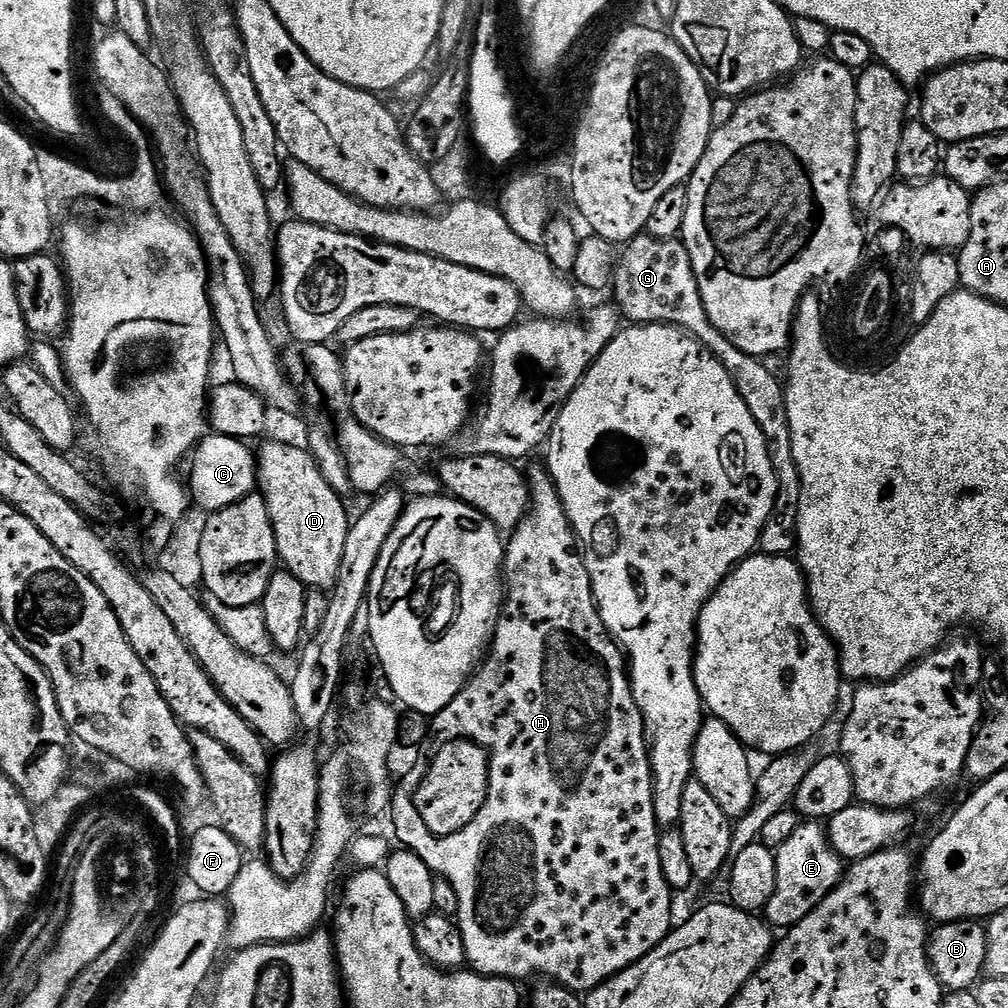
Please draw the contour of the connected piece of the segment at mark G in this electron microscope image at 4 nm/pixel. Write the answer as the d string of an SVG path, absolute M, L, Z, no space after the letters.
M639 234L623 245L624 252L614 264L614 289L616 288L615 307L619 308L623 319L632 324L674 324L677 328L692 333L712 355L717 356L722 366L732 375L750 418L758 422L770 462L776 475L776 501L772 507L766 526L758 545L759 551L766 556L787 556L797 551L796 519L800 505L800 475L794 462L794 446L790 438L790 414L786 410L785 385L767 368L767 363L746 354L730 342L730 338L712 325L706 314L706 306L700 297L694 266L686 250L683 239L663 240L651 234Z

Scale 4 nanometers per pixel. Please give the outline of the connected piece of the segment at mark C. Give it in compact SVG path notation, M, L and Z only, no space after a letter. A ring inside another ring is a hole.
M209 434L191 453L192 488L190 484L190 496L193 501L198 500L206 512L228 508L239 500L247 499L257 489L257 457L247 446L249 445L239 438Z

